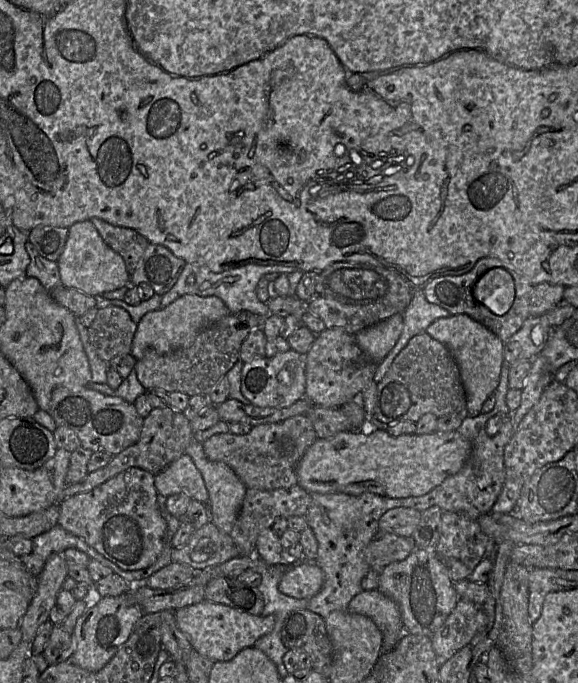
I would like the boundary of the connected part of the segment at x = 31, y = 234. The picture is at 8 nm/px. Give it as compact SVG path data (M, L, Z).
M37 226L28 232L28 241L37 253L57 262L67 241L68 228L54 226Z

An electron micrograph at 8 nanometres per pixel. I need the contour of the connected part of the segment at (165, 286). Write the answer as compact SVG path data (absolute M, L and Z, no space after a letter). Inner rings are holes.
M149 243L130 276L130 285L145 283L163 296L174 286L185 264L165 246Z

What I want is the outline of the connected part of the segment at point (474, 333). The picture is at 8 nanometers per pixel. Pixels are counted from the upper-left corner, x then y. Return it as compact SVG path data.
M464 314L436 319L428 326L425 334L437 340L449 350L459 368L466 393L468 416L479 415L483 403L493 395L499 384L501 367L504 361L504 343L482 324Z

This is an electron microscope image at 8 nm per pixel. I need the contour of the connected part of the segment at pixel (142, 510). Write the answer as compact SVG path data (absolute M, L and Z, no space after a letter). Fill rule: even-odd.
M131 467L89 492L75 494L59 504L58 525L81 538L103 557L123 570L140 570L153 564L163 550L167 524L159 512L154 476L148 471Z

